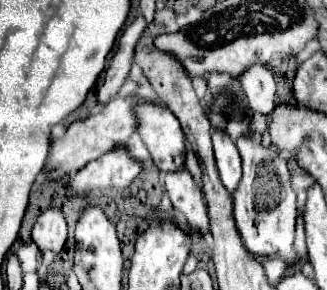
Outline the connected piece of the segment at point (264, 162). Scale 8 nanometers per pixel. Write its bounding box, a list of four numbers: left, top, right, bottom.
[234,133,300,267]

